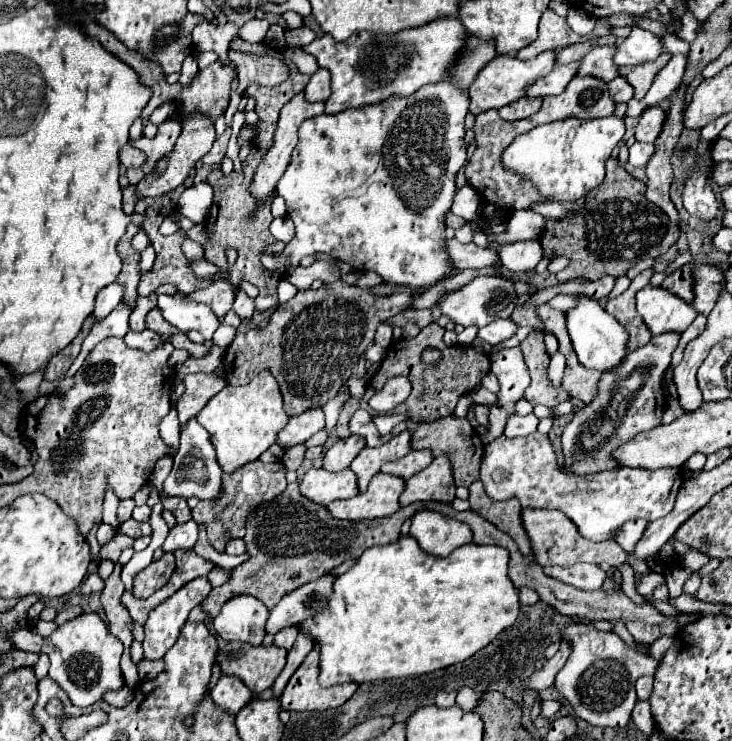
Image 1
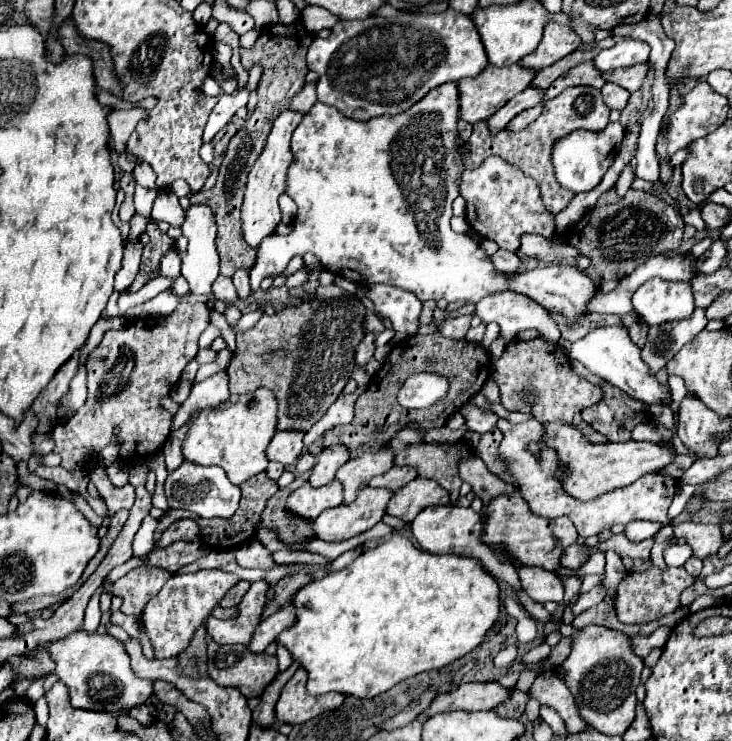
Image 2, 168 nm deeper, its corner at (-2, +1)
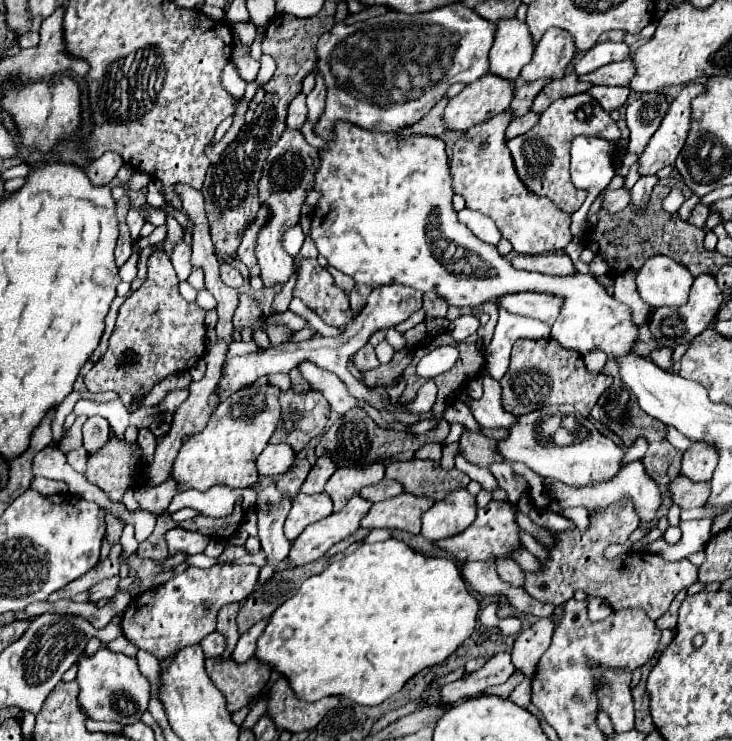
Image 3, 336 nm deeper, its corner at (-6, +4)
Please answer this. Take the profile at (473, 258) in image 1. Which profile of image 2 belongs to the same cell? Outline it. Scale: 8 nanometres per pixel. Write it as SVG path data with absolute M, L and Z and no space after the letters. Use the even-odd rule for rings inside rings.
M498 250L492 256L492 262L494 262L494 266L498 266L498 270L502 270L506 274L514 274L522 266L522 260L516 256L516 252L506 252L506 250Z

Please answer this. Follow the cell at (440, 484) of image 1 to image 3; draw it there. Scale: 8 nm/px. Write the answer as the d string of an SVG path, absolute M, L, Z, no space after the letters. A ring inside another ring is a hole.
M404 491L394 499L374 503L366 519L362 519L362 527L388 527L420 533L420 517L430 505L434 505L434 499L426 499L426 495L410 495Z

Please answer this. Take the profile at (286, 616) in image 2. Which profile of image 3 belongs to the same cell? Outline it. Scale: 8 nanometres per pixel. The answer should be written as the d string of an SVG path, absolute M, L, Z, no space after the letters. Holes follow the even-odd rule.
M266 621L256 623L254 627L250 627L250 631L246 631L246 633L240 635L238 645L236 645L234 653L232 653L232 657L234 657L236 663L244 663L244 661L248 661L250 657L254 657L256 643L258 643L258 635L262 635L264 629L266 629Z

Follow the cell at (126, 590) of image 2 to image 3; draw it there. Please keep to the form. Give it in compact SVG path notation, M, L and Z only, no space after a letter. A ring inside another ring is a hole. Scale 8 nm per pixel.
M116 575L116 577L104 579L104 581L100 581L98 585L94 585L94 587L90 589L90 603L96 603L96 601L100 601L100 599L110 599L110 597L114 597L116 591L118 591L118 583L120 583L120 577Z

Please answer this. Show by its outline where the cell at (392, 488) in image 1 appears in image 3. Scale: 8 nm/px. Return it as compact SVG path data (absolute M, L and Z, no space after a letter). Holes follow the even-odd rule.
M354 495L342 511L332 513L326 519L306 527L304 533L292 543L288 555L290 563L306 565L320 559L332 545L348 539L360 529L360 521L366 517L366 511L370 511L370 507L372 503L366 503L366 499L360 495Z

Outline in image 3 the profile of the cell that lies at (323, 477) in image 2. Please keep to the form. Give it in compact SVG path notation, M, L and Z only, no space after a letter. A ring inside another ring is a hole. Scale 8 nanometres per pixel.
M330 455L318 457L318 461L314 463L314 467L312 467L312 471L310 471L310 475L308 475L308 479L304 481L304 485L302 485L300 491L302 491L302 493L308 493L308 495L312 495L312 493L322 493L322 491L324 491L324 485L328 483L330 475L332 475L336 469L338 469L338 465L332 461Z

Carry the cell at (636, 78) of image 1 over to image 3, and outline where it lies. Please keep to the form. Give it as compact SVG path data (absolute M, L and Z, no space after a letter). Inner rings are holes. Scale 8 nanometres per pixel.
M630 59L620 63L610 63L592 73L580 75L582 81L590 81L594 85L630 85L632 77L634 77L634 65Z

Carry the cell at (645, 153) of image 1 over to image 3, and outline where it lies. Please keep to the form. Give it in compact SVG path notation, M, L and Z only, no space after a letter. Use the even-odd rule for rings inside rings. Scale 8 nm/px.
M644 175L638 179L638 183L632 187L632 205L634 207L644 207L650 193L652 193L652 187L658 183L658 177L656 175Z

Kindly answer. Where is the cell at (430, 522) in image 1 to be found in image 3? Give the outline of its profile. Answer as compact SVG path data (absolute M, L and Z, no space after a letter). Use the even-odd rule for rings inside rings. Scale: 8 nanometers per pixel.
M466 489L454 491L442 501L436 501L422 515L422 537L436 543L460 535L476 519L476 497Z

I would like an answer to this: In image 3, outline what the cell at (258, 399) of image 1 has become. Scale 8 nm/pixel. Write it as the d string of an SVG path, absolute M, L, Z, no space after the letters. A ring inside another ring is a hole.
M262 385L244 387L242 391L230 395L230 399L222 401L212 413L208 425L202 431L192 433L180 447L180 453L172 467L172 477L180 483L180 489L208 489L214 483L226 483L240 489L252 487L258 479L254 463L268 445L268 439L274 433L280 417L278 395L278 387Z

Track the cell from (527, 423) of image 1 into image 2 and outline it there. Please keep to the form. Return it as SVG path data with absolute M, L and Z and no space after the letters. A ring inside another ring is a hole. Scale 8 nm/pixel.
M464 404L460 408L460 414L464 416L464 426L468 430L476 430L480 434L492 430L494 422L498 420L498 416L494 412L480 412L480 408L476 408L472 404Z

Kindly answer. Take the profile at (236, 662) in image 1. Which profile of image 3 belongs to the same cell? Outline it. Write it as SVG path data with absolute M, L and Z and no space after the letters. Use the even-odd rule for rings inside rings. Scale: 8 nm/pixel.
M216 657L206 659L206 673L226 697L228 711L234 713L266 689L272 669L266 663L258 663L256 657L246 663L234 663L232 657Z

